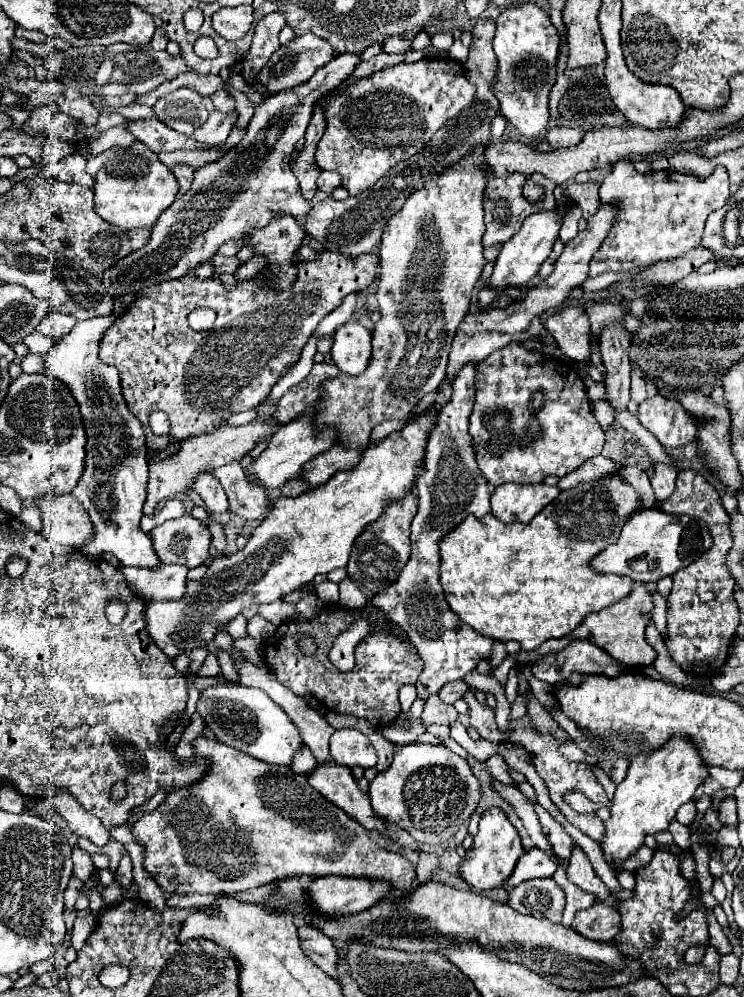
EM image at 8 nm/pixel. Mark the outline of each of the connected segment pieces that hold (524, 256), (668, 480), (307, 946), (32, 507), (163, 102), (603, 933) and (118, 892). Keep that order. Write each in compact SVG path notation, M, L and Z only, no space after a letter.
M546 210L546 212L536 212L532 216L528 216L520 228L518 234L514 234L500 250L496 264L494 264L494 272L492 276L484 282L484 286L478 292L478 304L482 308L490 306L500 292L504 292L506 288L522 288L530 282L530 278L534 278L538 274L540 264L550 256L552 252L552 244L558 238L562 220L558 220L558 210Z
M654 464L650 482L652 482L652 488L654 488L654 500L656 500L658 506L664 500L668 500L668 496L674 492L676 476L678 476L678 470L672 464Z
M302 924L298 928L298 938L304 954L310 956L316 962L316 966L324 970L328 976L338 978L338 972L336 972L338 952L334 948L334 942L328 936L324 936L318 928L308 924Z
M36 500L28 502L18 516L18 519L20 522L26 524L30 530L34 530L34 532L40 532L40 526L42 526L42 522L40 522L40 508L38 508L38 502L36 502Z
M180 88L176 92L162 96L154 104L154 116L168 128L192 136L194 130L206 122L208 110L204 108L202 98L196 90Z
M596 902L594 906L576 912L572 928L584 938L598 942L612 942L620 932L620 916L614 908Z
M114 880L110 886L104 889L102 898L107 906L117 904L123 900L122 889L116 880Z

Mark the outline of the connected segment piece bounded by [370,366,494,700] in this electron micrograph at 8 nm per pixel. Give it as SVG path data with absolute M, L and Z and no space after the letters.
M468 366L468 370L460 370L460 374L456 376L456 382L452 382L452 390L454 390L452 400L438 412L436 424L428 436L428 446L426 446L424 466L422 466L424 470L422 470L420 478L416 480L416 494L418 494L420 502L418 502L418 514L412 520L410 560L402 568L398 578L392 582L392 586L384 588L370 600L376 608L384 610L388 614L388 618L392 622L396 622L408 634L408 640L414 644L420 658L424 660L424 670L420 672L418 682L416 682L418 698L424 698L424 700L428 696L436 694L446 682L464 678L468 672L472 672L478 666L480 660L490 660L492 644L494 644L494 638L472 630L464 620L460 620L456 614L452 614L452 610L446 602L442 584L440 584L440 548L438 548L440 540L448 534L448 530L452 532L468 514L474 514L476 518L484 518L490 512L488 482L484 480L482 470L476 464L472 436L468 434L468 418L470 418L472 398L474 398L474 374L476 374L476 366Z

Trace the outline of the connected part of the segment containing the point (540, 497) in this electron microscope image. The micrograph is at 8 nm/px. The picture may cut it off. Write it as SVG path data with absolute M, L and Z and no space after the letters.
M504 484L498 486L492 494L492 514L510 524L510 522L530 522L560 490L546 484Z

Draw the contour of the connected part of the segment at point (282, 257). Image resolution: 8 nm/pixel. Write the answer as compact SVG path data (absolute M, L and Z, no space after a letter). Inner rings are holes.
M284 216L262 230L254 230L250 238L244 238L244 242L254 246L256 256L264 254L270 258L270 266L266 270L276 272L272 286L284 290L284 286L292 286L292 280L296 278L296 266L292 260L304 236L306 234L298 222L292 216Z

